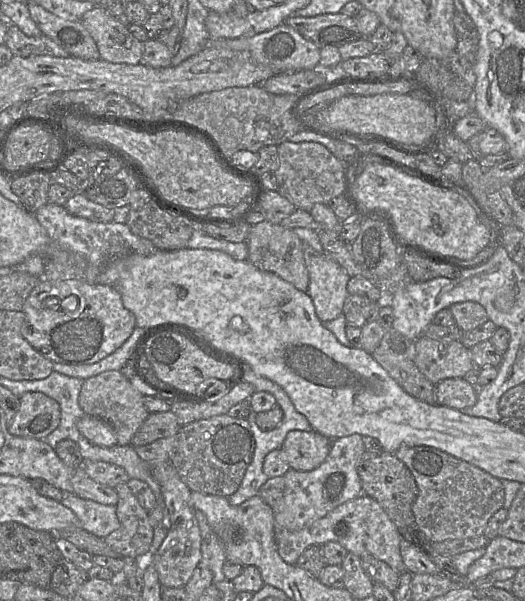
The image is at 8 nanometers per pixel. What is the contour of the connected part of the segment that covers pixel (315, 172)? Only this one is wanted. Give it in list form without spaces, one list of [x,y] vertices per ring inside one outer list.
[[[282,142],[277,146],[277,168],[274,171],[277,192],[296,209],[310,212],[317,203],[327,204],[343,192],[343,163],[317,142]]]

